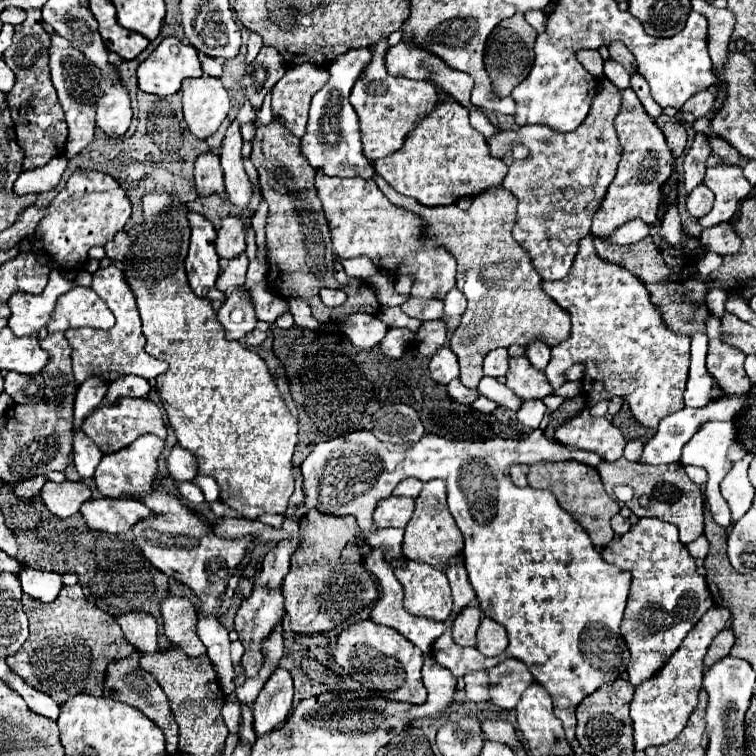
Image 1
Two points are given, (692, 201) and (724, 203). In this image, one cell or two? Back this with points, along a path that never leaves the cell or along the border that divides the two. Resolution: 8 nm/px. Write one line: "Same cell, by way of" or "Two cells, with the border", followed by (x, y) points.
Two cells, with the border (698, 219), (709, 214), (713, 209), (715, 200), (713, 192), (703, 183)

